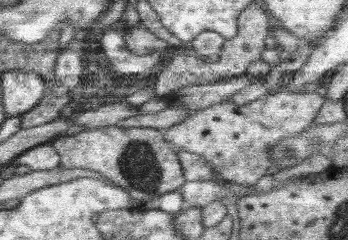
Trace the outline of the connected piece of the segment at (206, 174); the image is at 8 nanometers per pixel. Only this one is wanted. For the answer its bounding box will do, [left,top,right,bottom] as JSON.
[175,150,255,197]

